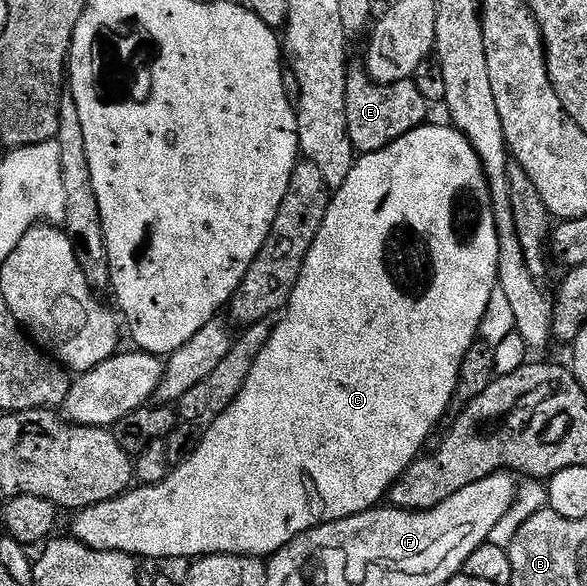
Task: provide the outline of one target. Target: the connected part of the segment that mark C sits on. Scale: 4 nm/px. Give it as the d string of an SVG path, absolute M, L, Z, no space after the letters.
M445 124L421 125L388 147L375 153L361 154L355 160L346 182L339 189L333 190L324 223L304 259L296 287L284 312L277 318L268 343L264 343L264 351L256 355L256 363L252 363L248 379L244 379L240 395L236 395L234 402L209 422L210 430L201 434L194 452L177 467L171 468L160 483L131 487L116 499L77 510L73 514L72 537L75 541L96 551L128 553L135 559L197 559L218 557L222 553L229 557L269 559L301 533L307 533L309 529L324 523L366 513L387 500L393 485L425 450L422 448L430 432L441 423L442 416L447 416L450 401L458 386L464 355L468 355L470 348L479 340L478 328L484 319L484 310L488 308L488 299L492 299L492 291L498 283L500 243L494 218L494 200L490 198L490 184L486 182L484 167L468 139L453 124Z

